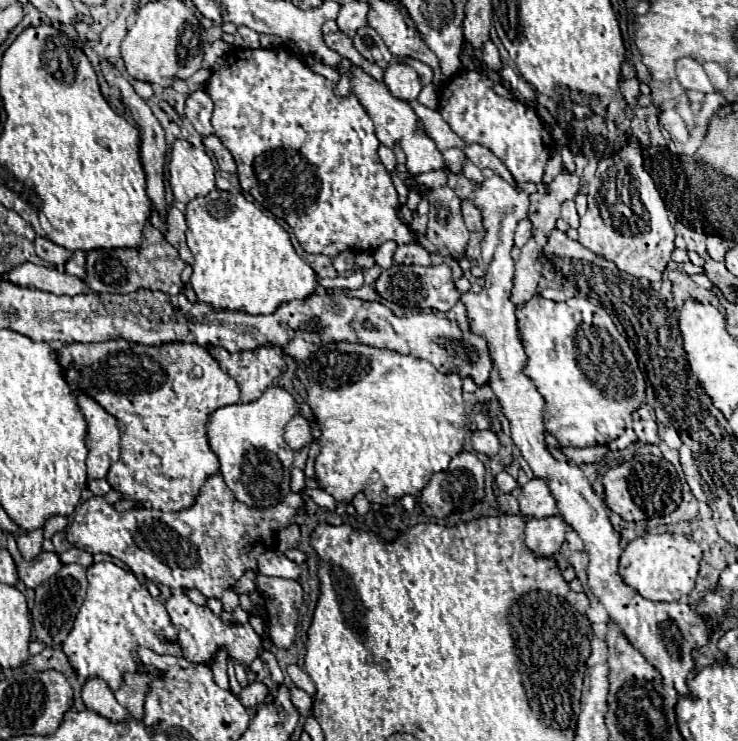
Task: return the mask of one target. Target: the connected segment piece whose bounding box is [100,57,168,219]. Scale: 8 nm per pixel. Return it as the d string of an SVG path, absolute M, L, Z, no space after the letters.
M102 57L102 73L108 81L110 87L116 87L122 95L122 103L124 107L132 113L136 125L140 127L142 131L142 147L140 147L140 155L142 155L142 165L144 165L144 171L146 171L146 185L148 185L148 197L154 205L154 209L158 211L160 219L166 219L166 213L168 213L168 205L166 205L166 199L164 199L164 159L166 159L166 141L164 141L164 129L162 125L158 123L158 119L154 117L152 109L146 105L146 101L142 97L138 97L132 89L132 85L128 83L128 79L122 75L122 71L118 67L114 67L106 57Z

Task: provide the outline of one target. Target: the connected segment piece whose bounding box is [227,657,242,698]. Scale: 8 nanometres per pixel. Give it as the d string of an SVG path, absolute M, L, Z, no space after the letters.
M230 657L227 658L227 674L229 678L230 690L237 698L239 698L240 693L242 691L242 687L236 679L234 660Z

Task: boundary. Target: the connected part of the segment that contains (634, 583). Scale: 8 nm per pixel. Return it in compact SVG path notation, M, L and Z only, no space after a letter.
M642 535L630 541L620 557L618 573L624 583L650 601L678 601L694 589L702 549L686 535Z

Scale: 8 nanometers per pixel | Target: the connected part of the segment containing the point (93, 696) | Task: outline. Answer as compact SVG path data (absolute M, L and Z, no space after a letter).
M102 679L86 681L86 685L82 689L82 699L90 711L106 717L112 723L132 719L132 715L114 699L114 693L108 689L108 685Z

